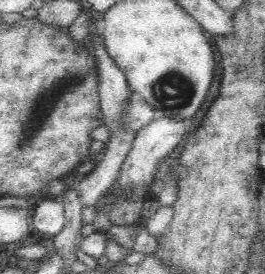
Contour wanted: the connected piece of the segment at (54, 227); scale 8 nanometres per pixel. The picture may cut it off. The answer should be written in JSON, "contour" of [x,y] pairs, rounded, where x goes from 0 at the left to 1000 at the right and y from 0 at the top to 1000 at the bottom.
{"contour":[[[226,715],[204,730],[158,723],[113,766],[121,828],[177,861],[211,861],[249,818],[245,759]]]}

